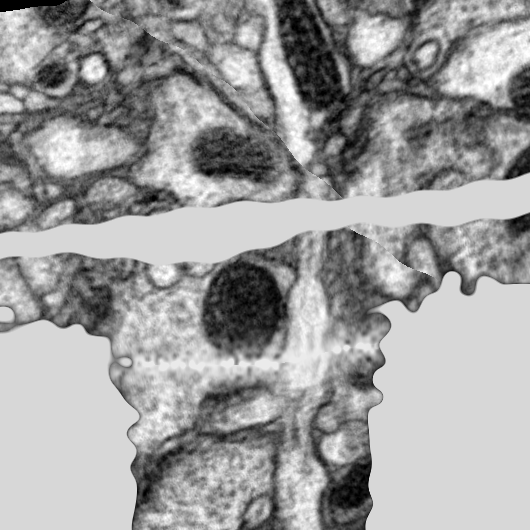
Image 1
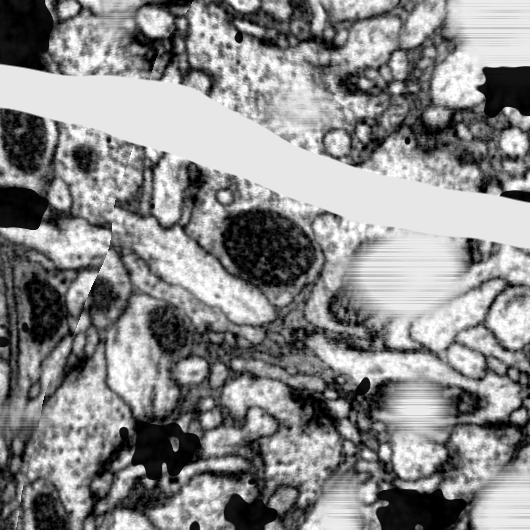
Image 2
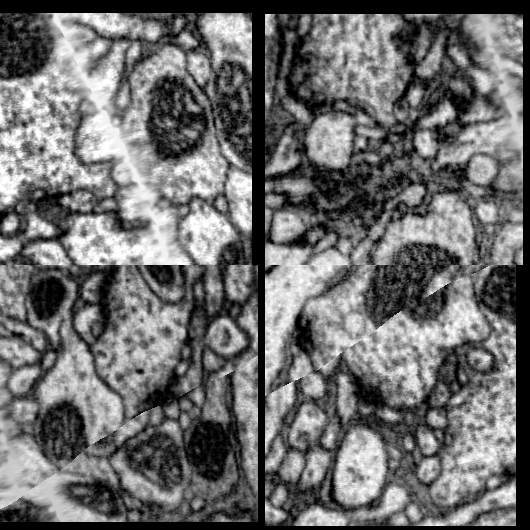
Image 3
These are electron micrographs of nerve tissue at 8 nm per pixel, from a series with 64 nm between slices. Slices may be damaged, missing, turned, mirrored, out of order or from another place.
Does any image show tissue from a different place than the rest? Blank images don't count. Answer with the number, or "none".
none

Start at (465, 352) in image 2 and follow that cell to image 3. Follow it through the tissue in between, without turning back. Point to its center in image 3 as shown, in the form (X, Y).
(288, 228)

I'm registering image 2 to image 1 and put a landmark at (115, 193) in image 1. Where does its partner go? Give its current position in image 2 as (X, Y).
(388, 119)

